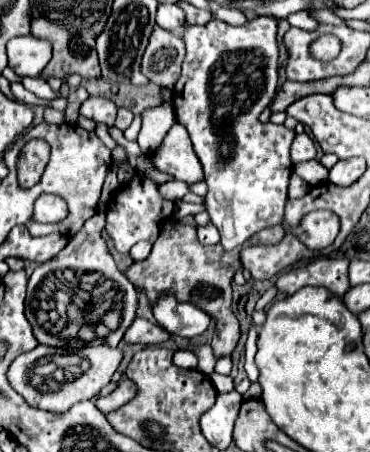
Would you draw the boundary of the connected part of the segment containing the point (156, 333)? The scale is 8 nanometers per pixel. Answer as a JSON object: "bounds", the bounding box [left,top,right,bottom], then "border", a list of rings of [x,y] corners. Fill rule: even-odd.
{"bounds":[124,318,170,344],"border":[[[136,318],[136,322],[132,322],[132,326],[124,334],[124,342],[128,344],[162,344],[168,338],[170,334],[166,330],[144,318]]]}

